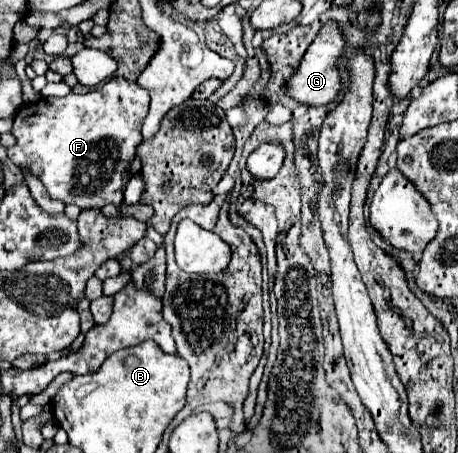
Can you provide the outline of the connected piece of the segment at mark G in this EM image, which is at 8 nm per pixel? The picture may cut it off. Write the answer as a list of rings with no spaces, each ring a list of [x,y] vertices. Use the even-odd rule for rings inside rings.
[[[327,23],[319,35],[315,37],[315,41],[311,43],[311,47],[307,49],[307,53],[303,55],[297,71],[289,77],[289,81],[285,83],[285,95],[291,97],[297,103],[303,105],[327,105],[331,103],[337,93],[341,91],[341,81],[337,77],[337,59],[343,55],[343,35],[341,29],[337,27],[337,23]]]

